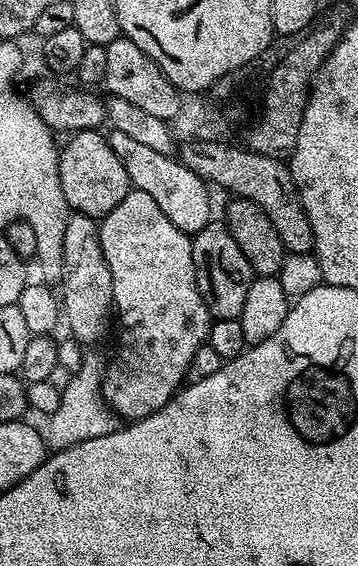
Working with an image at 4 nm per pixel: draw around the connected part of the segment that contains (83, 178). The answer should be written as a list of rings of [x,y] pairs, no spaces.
[[[101,130],[75,131],[61,148],[58,156],[60,169],[60,189],[64,189],[66,206],[71,212],[86,214],[88,217],[101,221],[124,197],[132,190],[128,177],[128,169],[116,157],[109,138]]]

